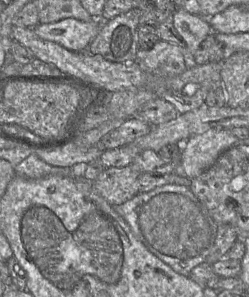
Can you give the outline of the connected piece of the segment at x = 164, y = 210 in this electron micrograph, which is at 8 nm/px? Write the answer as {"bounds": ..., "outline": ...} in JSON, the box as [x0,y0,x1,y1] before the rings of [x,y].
{"bounds":[113,184,217,277],"outline":[[[166,184],[113,207],[152,254],[183,276],[188,277],[194,267],[205,262],[214,244],[217,224],[187,186]]]}

